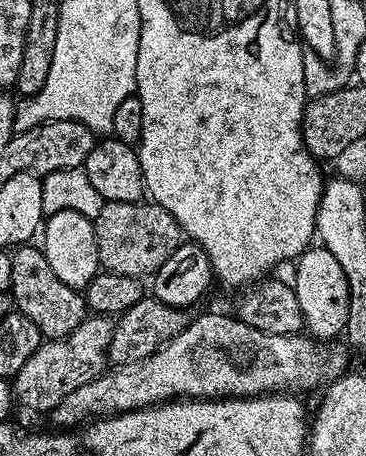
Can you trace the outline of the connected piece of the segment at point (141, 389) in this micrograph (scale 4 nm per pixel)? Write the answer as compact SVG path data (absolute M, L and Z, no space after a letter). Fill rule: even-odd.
M198 314L173 340L169 340L153 356L131 362L125 366L104 369L93 380L73 388L61 404L50 411L49 418L59 428L79 428L84 424L113 414L124 414L143 410L146 406L158 406L160 402L172 400L222 400L224 398L258 398L260 394L276 392L299 392L322 387L341 377L348 369L348 347L339 344L320 345L310 336L298 334L266 334L258 328L249 328L238 316L227 314Z

